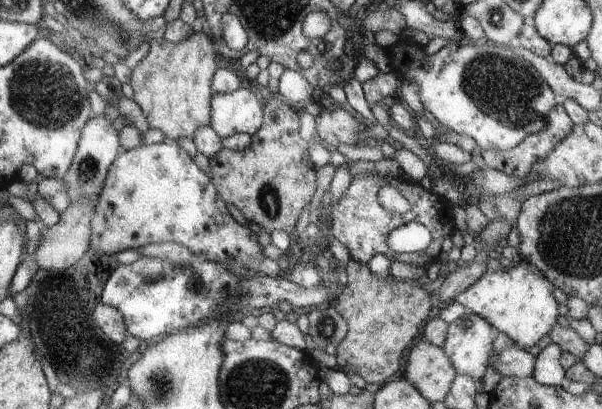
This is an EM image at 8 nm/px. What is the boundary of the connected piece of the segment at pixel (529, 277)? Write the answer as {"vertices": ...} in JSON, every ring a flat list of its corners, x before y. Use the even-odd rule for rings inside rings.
{"vertices":[[521,259,513,267,487,270,479,281,462,291,453,301,485,319,493,329,503,333,521,349,529,349,558,325,559,317,559,303,553,296,554,285,546,277,541,277,533,266]]}

